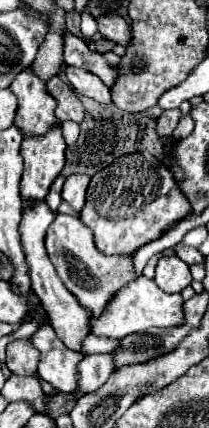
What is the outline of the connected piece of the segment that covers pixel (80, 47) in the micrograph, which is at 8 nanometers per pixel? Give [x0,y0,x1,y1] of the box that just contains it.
[63,28,117,86]

